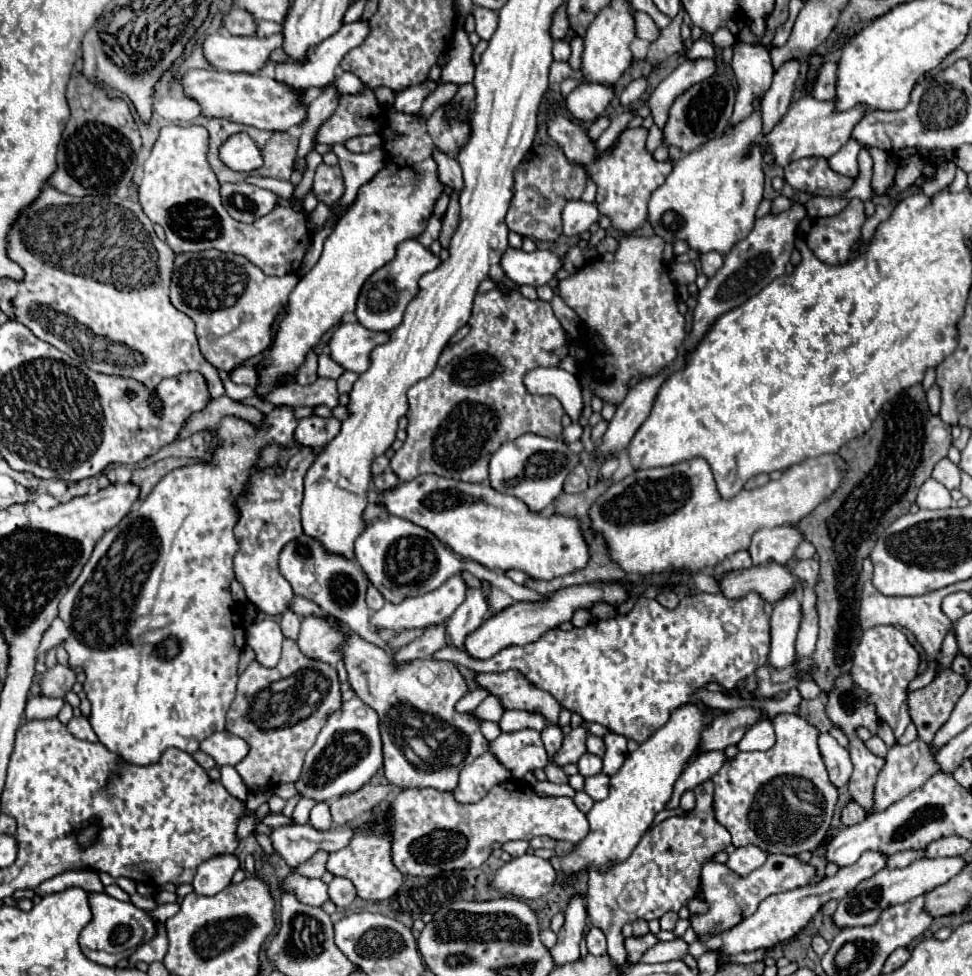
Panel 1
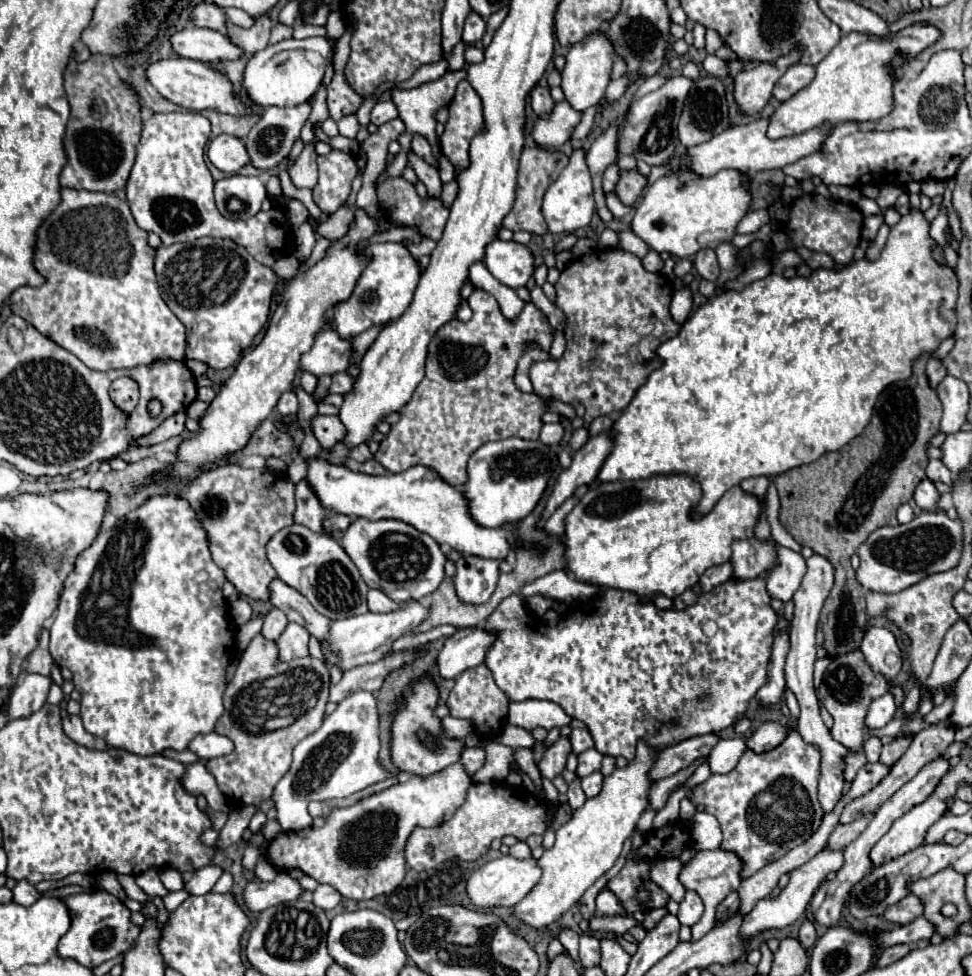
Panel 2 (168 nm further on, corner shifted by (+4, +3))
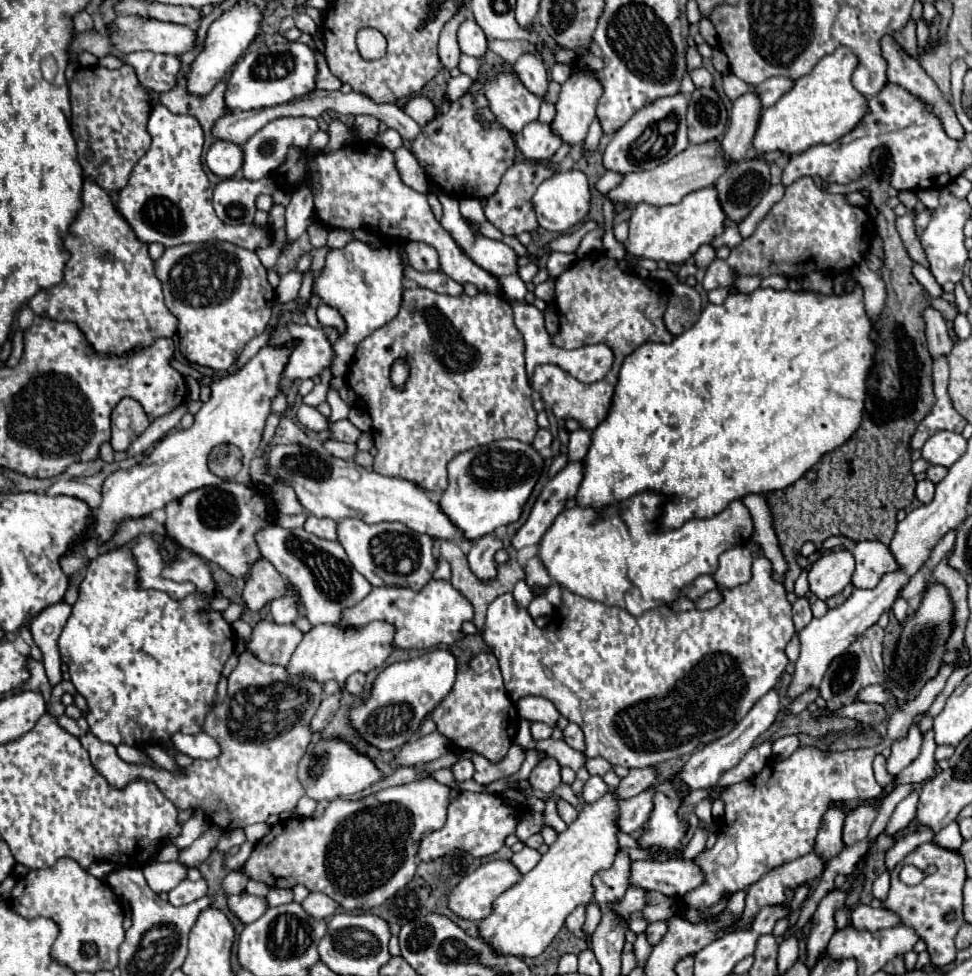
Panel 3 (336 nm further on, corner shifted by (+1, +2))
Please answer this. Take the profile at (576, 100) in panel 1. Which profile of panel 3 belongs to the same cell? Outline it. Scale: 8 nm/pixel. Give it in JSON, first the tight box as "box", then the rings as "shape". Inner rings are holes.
{"box":[516,121,562,161],"shape":[[[530,121],[518,135],[516,145],[530,161],[548,161],[558,147],[562,145],[562,137],[552,131],[550,123],[542,121]]]}

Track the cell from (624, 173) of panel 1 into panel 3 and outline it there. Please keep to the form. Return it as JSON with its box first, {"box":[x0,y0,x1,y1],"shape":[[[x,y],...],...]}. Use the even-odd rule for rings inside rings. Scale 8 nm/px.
{"box":[514,55,548,99],"shape":[[[522,55],[514,63],[514,71],[518,73],[520,81],[524,83],[524,87],[532,95],[544,99],[544,95],[548,91],[548,73],[546,73],[544,63],[542,63],[540,57],[536,57],[536,55]]]}

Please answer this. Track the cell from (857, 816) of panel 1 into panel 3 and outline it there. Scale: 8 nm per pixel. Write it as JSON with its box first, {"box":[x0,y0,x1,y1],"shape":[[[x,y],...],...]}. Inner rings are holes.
{"box":[842,783,894,845],"shape":[[[894,783],[886,785],[880,797],[866,799],[866,801],[860,801],[858,805],[850,807],[850,811],[846,815],[846,821],[844,821],[844,835],[842,835],[844,845],[854,845],[854,843],[868,837],[868,831],[870,831],[880,807],[882,807],[882,799],[892,789],[894,789]]]}

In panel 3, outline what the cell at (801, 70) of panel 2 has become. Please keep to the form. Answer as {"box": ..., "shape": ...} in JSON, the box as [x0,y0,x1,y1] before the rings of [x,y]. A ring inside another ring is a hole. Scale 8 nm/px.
{"box":[754,77,794,107],"shape":[[[770,77],[764,83],[760,83],[758,87],[754,87],[754,91],[760,95],[764,107],[772,107],[792,87],[794,87],[794,79],[790,79],[790,77]]]}

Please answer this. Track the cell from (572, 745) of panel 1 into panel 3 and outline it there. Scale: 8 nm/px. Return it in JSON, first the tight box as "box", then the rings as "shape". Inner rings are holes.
{"box":[530,757,560,793],"shape":[[[544,757],[530,773],[530,785],[538,791],[552,793],[560,785],[560,763],[554,757]]]}

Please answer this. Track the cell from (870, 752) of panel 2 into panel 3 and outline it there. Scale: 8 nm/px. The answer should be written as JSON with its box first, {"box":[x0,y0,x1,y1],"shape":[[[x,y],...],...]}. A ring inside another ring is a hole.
{"box":[874,755,888,787],"shape":[[[876,755],[876,759],[874,759],[874,775],[876,775],[876,781],[884,787],[884,783],[888,781],[888,773],[886,773],[886,759],[884,759],[884,755]]]}

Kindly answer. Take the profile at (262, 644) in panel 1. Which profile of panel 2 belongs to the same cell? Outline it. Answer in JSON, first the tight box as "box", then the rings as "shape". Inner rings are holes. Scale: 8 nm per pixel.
{"box":[261,608,287,640],"shape":[[[271,608],[263,620],[263,630],[261,634],[267,638],[267,640],[277,640],[279,634],[285,630],[287,626],[287,616],[283,614],[283,610],[279,608]]]}

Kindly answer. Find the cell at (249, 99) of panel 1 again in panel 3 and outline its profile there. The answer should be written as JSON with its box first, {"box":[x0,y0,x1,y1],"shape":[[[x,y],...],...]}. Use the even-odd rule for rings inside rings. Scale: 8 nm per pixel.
{"box":[126,51,180,93],"shape":[[[150,51],[126,55],[126,63],[136,69],[140,83],[156,93],[166,93],[176,87],[176,77],[180,73],[180,59],[174,55],[158,55]]]}

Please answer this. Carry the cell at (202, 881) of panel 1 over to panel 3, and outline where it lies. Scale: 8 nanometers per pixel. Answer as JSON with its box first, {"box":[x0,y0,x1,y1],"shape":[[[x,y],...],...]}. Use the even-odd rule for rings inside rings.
{"box":[168,879,208,905],"shape":[[[184,879],[180,885],[176,885],[168,895],[170,895],[170,903],[172,905],[186,905],[186,903],[192,903],[196,899],[200,899],[202,895],[208,893],[208,883],[206,879],[198,879],[198,881],[190,881],[190,879]]]}

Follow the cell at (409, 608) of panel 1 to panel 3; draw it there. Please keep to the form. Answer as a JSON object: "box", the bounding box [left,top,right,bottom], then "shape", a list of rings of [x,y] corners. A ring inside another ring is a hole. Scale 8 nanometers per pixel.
{"box":[288,621,396,685],"shape":[[[372,621],[360,629],[332,625],[332,623],[312,627],[304,635],[302,643],[296,647],[296,651],[288,663],[288,671],[292,675],[296,675],[296,673],[310,675],[312,679],[318,679],[320,683],[328,681],[328,679],[336,679],[342,685],[356,671],[368,673],[372,669],[382,667],[394,651],[394,633],[396,633],[394,625],[390,625],[386,621]]]}

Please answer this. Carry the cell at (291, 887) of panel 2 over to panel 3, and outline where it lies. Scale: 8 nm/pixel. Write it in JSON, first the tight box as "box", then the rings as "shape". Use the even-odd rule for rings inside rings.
{"box":[228,893,268,923],"shape":[[[240,893],[240,895],[228,897],[228,907],[240,917],[242,923],[252,923],[268,909],[268,901],[264,897]]]}

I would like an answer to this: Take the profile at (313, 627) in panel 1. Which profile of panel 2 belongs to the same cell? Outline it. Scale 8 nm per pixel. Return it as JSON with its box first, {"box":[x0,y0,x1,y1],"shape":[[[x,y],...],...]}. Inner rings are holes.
{"box":[275,622,309,662],"shape":[[[289,622],[287,628],[283,630],[283,634],[275,642],[279,646],[279,660],[289,662],[293,658],[307,656],[309,654],[307,642],[309,642],[309,632],[303,626]]]}

